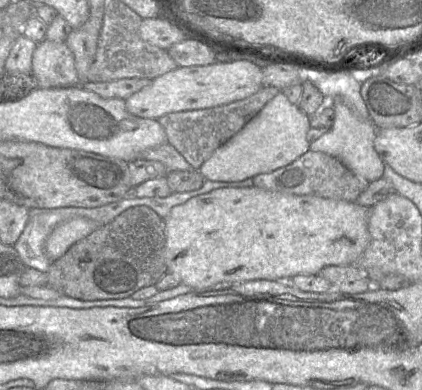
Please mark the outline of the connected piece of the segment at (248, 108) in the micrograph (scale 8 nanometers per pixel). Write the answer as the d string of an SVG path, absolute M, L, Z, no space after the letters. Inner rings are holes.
M263 86L256 93L238 101L211 108L174 112L164 115L158 122L167 134L167 141L195 169L212 155L212 153L232 136L239 132L259 111L282 89L275 86Z

